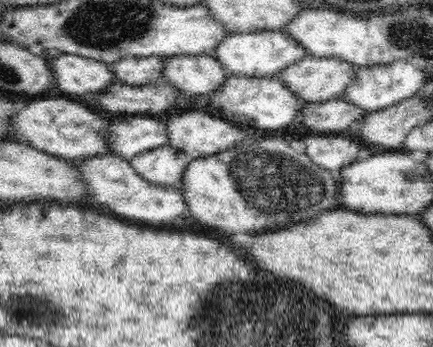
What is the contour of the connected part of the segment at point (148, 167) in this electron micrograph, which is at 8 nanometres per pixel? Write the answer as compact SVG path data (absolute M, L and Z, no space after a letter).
M170 145L149 149L130 160L134 172L145 181L161 186L180 186L182 175L191 158Z

